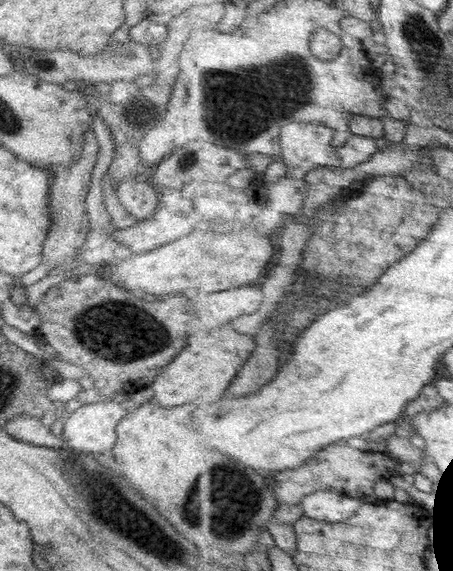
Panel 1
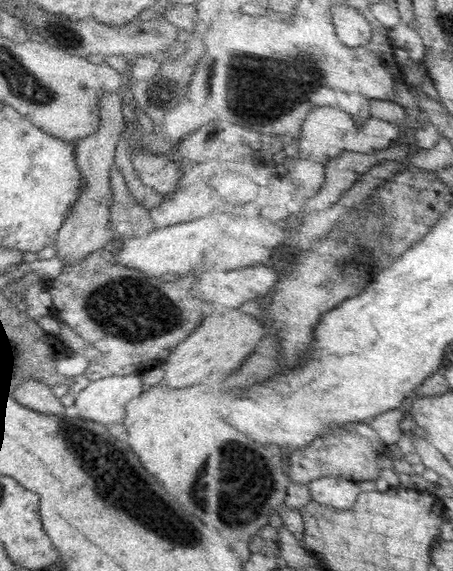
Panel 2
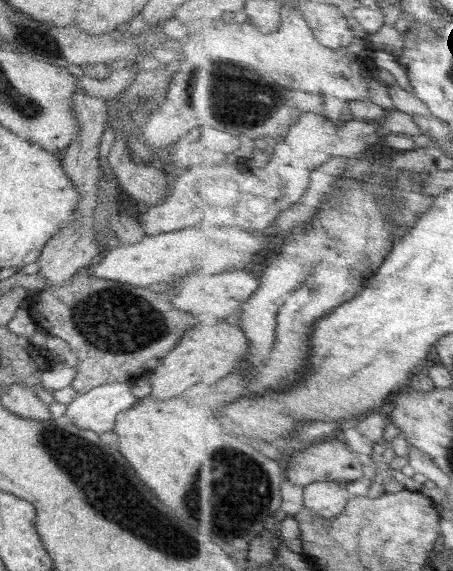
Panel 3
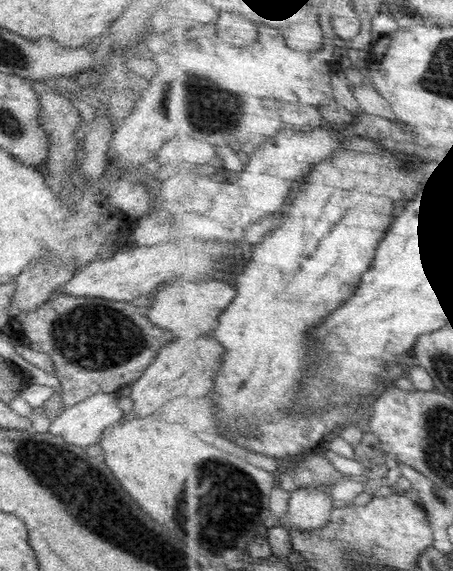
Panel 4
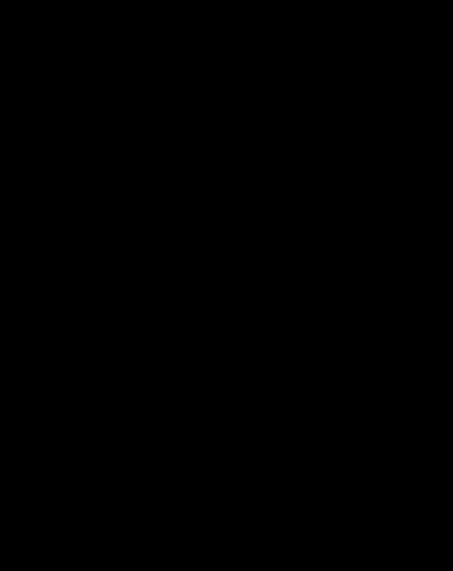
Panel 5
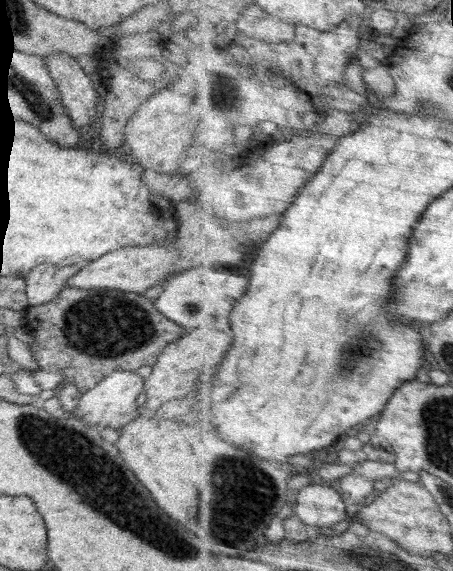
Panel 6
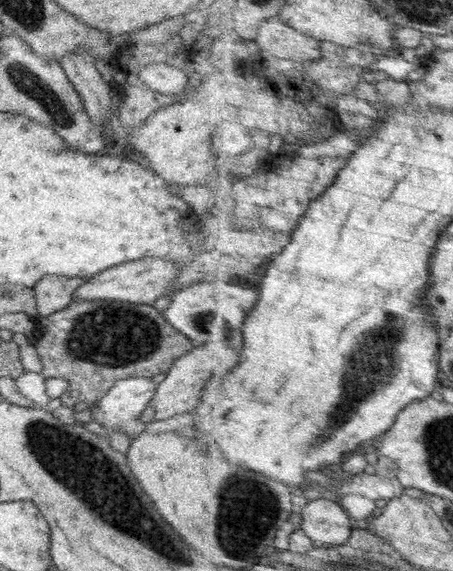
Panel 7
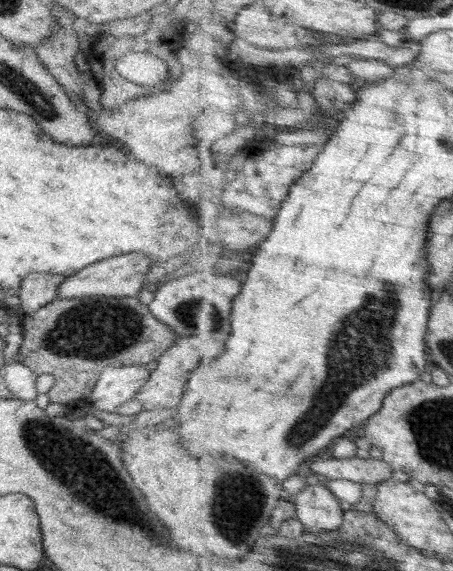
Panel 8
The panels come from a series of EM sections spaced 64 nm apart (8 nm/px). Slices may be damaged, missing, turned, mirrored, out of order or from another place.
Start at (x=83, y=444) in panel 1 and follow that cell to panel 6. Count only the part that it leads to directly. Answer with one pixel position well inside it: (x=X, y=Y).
(x=113, y=403)

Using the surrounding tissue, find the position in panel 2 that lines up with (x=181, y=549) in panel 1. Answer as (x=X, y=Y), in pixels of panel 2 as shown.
(x=186, y=528)

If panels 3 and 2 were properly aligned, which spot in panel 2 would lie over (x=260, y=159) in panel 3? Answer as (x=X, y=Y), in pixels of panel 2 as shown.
(x=276, y=153)

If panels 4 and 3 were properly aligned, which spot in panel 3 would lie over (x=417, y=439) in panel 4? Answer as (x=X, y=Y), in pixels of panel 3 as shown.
(x=432, y=434)

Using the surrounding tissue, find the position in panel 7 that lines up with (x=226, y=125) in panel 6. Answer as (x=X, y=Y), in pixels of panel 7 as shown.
(x=244, y=137)

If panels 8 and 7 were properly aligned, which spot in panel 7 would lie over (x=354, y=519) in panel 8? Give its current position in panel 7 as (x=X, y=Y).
(x=360, y=535)

